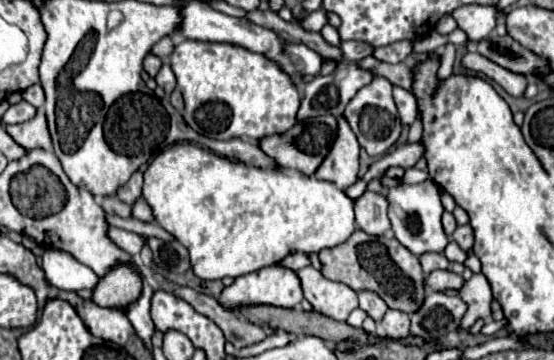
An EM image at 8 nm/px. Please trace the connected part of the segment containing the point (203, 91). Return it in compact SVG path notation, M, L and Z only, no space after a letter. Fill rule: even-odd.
M183 40L175 46L171 54L171 70L177 78L177 88L181 90L183 100L185 100L183 118L199 134L205 134L215 140L231 140L231 138L261 140L265 136L283 134L295 124L295 116L301 102L299 90L273 60L261 54L249 52L233 44Z

